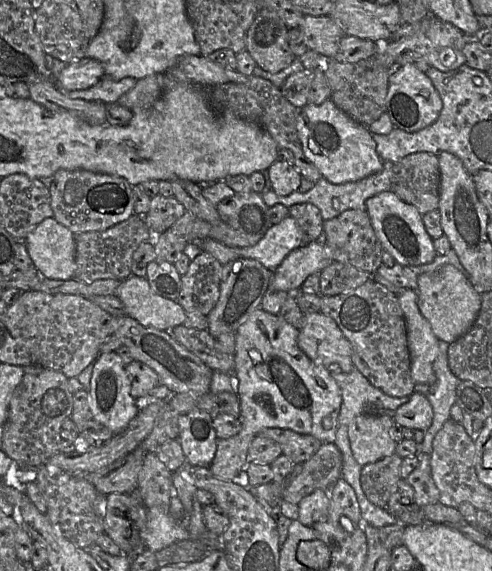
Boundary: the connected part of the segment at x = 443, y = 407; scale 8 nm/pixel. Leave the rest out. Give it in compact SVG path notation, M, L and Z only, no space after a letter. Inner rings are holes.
M439 340L439 353L433 363L436 381L433 384L415 383L414 392L422 393L430 401L433 421L424 432L419 451L431 455L433 439L443 424L450 419L450 409L456 401L456 388L460 382L448 366L448 342Z

